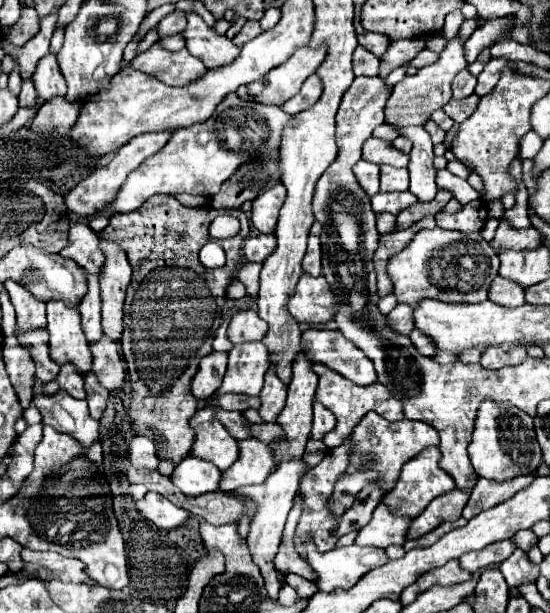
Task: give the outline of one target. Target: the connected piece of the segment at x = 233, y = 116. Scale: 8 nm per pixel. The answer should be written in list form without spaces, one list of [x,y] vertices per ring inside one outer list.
[[[236,93],[224,97],[224,101],[216,107],[214,115],[186,129],[176,129],[168,143],[152,157],[148,157],[136,171],[132,171],[120,187],[110,211],[98,213],[90,219],[90,227],[96,233],[102,232],[108,225],[108,217],[114,213],[128,213],[138,207],[152,195],[206,195],[212,197],[220,191],[220,185],[244,163],[248,157],[256,153],[268,153],[276,149],[282,141],[284,125],[292,119],[292,115],[284,113],[280,107],[262,105],[256,101],[244,101]]]

